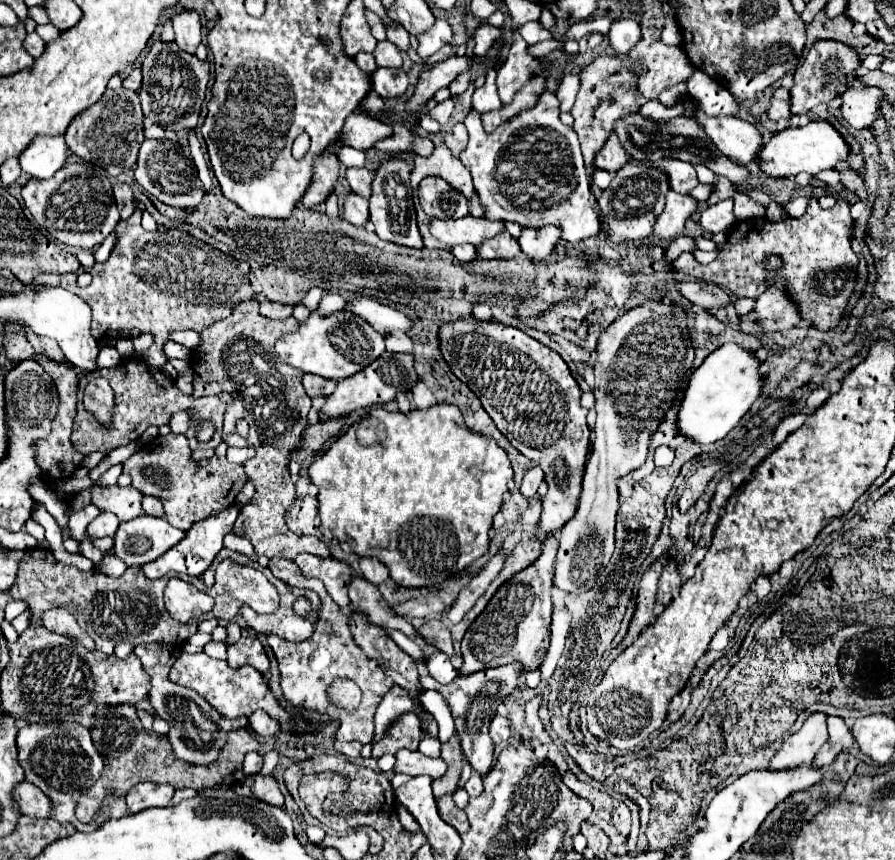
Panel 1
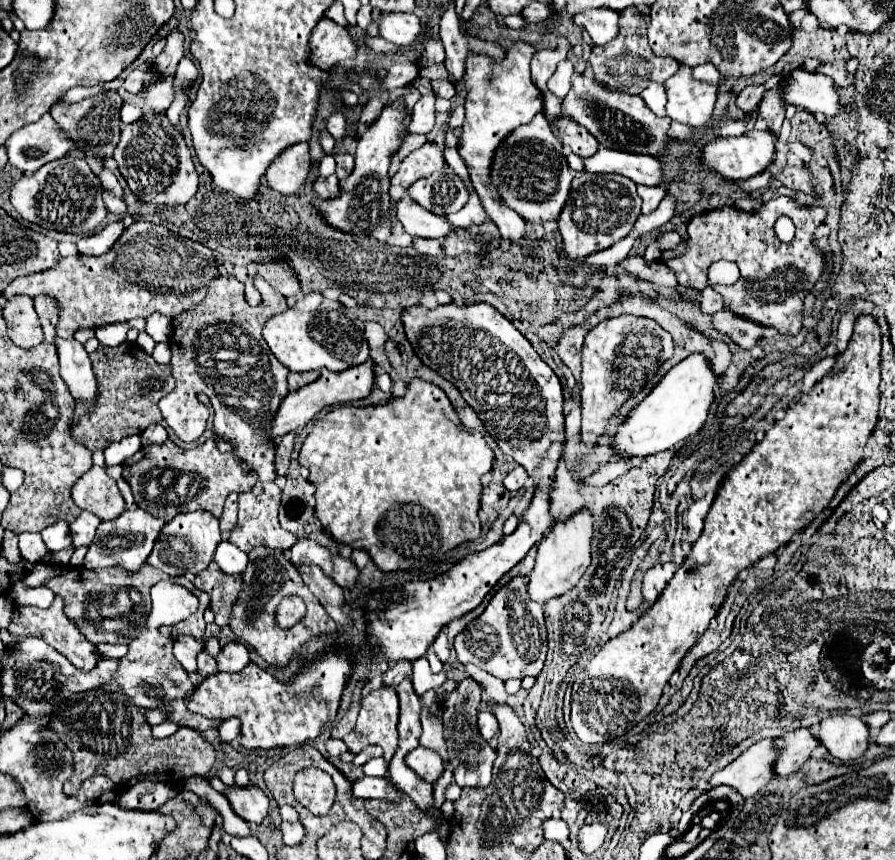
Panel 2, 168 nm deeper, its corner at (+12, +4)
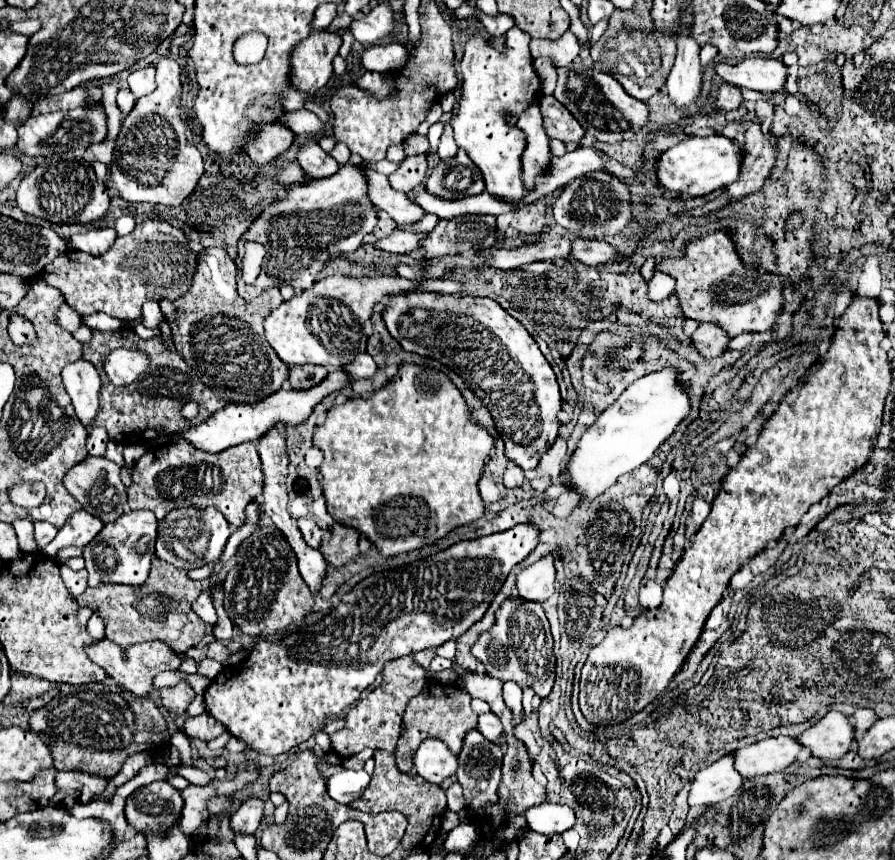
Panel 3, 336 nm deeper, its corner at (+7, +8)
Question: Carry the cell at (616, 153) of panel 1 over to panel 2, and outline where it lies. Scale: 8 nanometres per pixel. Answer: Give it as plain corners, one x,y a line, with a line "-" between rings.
557,117
557,119
551,119
549,123
551,123
553,131
557,133
559,141
563,145
571,147
571,151
577,153
579,157
591,157
595,153
595,149
599,149
597,139
591,137
591,133
583,125
575,123
567,117

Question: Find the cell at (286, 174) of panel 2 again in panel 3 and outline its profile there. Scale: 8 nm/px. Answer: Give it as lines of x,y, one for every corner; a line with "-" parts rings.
272,123
260,129
260,137
256,137
252,145
248,145
246,153
254,163
266,165
266,163
272,163
276,157
280,157
282,153
286,153
292,147
294,137
296,135
288,125

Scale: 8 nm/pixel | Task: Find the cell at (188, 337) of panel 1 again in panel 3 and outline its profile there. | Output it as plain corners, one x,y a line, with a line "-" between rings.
94,313
94,315
88,315
84,317
84,325
96,329
96,331
118,331
124,327
124,323
116,317
110,317
106,313

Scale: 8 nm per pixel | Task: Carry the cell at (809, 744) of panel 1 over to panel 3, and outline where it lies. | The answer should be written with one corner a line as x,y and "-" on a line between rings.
726,755
720,761
696,773
688,803
690,807
706,807
712,803
720,803
724,799
734,797
742,789
744,781
746,779
740,773
736,773
734,757

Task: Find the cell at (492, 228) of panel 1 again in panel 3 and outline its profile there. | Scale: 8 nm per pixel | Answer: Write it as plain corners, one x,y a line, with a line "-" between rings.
368,169
368,195
378,209
384,209
398,225
414,225
424,217
424,209
416,205
408,193
392,189
386,175

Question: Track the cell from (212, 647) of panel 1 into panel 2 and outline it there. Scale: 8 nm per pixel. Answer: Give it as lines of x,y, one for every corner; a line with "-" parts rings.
201,651
201,653
197,655
197,665
199,665
197,671
199,671
203,677
209,677
209,675
217,673
217,663
215,663
215,659
209,657
205,651

